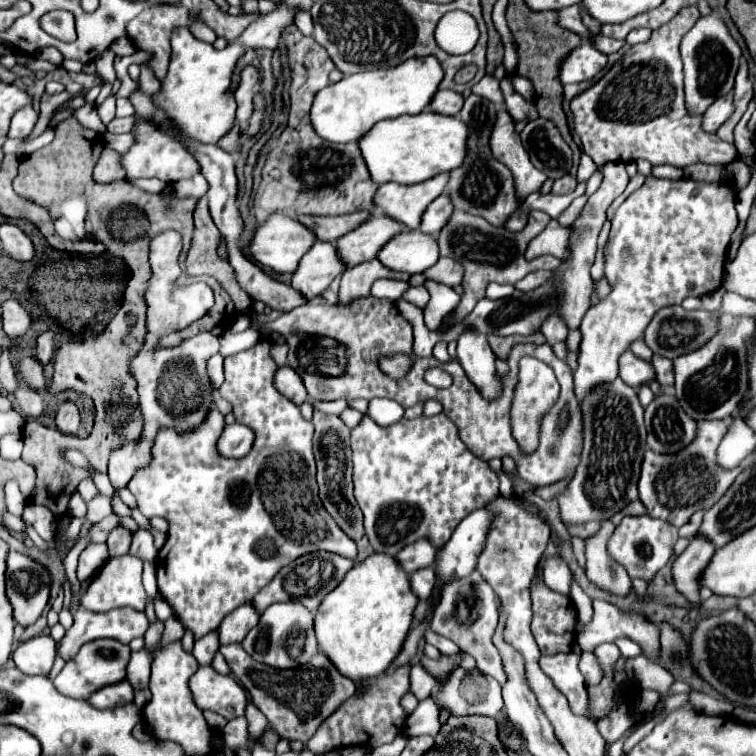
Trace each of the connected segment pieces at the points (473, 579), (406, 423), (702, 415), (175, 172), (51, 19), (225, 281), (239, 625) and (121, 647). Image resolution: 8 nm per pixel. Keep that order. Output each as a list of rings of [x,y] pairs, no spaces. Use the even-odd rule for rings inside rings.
[[[473,572],[467,578],[445,582],[443,592],[441,592],[441,602],[437,604],[433,620],[431,620],[431,630],[453,640],[461,648],[461,652],[471,654],[477,660],[477,668],[483,674],[489,674],[489,676],[497,678],[499,682],[505,682],[501,656],[491,642],[495,626],[497,626],[495,594],[493,594],[491,586],[487,584],[487,580],[483,580],[483,576],[479,572]]]
[[[437,414],[437,416],[419,416],[415,420],[407,420],[407,418],[401,418],[399,422],[391,424],[391,426],[379,426],[371,416],[363,416],[363,422],[359,422],[359,426],[355,426],[351,430],[351,452],[353,452],[353,494],[355,494],[355,500],[365,516],[365,532],[369,536],[369,542],[371,546],[375,548],[375,552],[385,552],[385,554],[397,554],[399,550],[403,550],[407,544],[419,540],[419,538],[429,538],[433,542],[435,548],[441,548],[447,538],[451,538],[455,526],[473,510],[479,510],[483,506],[487,506],[487,502],[491,502],[491,498],[497,498],[499,496],[499,478],[497,474],[489,468],[489,464],[481,458],[477,458],[475,454],[471,454],[471,450],[467,450],[467,446],[463,444],[463,440],[459,438],[459,430],[457,426],[447,420],[445,414]]]
[[[721,316],[721,330],[705,346],[673,360],[675,396],[683,410],[693,420],[729,418],[747,392],[747,346],[745,342],[755,334],[753,318]]]
[[[137,118],[137,128],[133,130],[133,134],[137,136],[137,144],[121,158],[121,164],[127,170],[127,178],[133,178],[133,176],[159,178],[159,180],[171,184],[171,182],[179,182],[179,180],[185,180],[189,176],[195,176],[195,174],[201,172],[197,160],[191,158],[191,154],[187,152],[185,142],[177,140],[171,134],[159,132],[151,122]]]
[[[65,10],[47,12],[41,18],[41,28],[47,34],[59,38],[59,40],[65,40],[65,42],[73,42],[75,40],[75,20],[73,20],[71,12],[65,12]]]
[[[199,198],[197,200],[197,208],[195,208],[195,234],[193,234],[193,244],[191,244],[191,250],[189,250],[189,256],[187,256],[187,274],[189,276],[213,276],[219,280],[219,284],[227,290],[227,294],[231,296],[237,312],[243,312],[251,306],[251,298],[249,294],[239,286],[239,282],[235,282],[235,270],[231,270],[231,264],[223,258],[219,258],[217,254],[217,248],[219,248],[219,242],[221,242],[221,234],[209,214],[209,206],[207,206],[207,198]]]
[[[249,604],[239,606],[233,610],[217,628],[219,644],[239,644],[247,636],[247,632],[259,622],[259,616],[255,614],[255,608]]]
[[[93,640],[83,644],[83,648],[79,650],[79,654],[75,658],[71,658],[65,668],[59,672],[59,676],[53,680],[55,688],[71,698],[81,698],[87,700],[95,690],[121,682],[127,678],[127,662],[129,662],[131,650],[127,644],[121,644],[119,640]]]

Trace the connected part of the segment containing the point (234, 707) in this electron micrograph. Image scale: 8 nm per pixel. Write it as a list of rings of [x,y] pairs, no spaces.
[[[201,666],[191,676],[189,688],[201,710],[217,712],[227,720],[245,714],[247,692],[233,676],[223,676],[211,666]]]

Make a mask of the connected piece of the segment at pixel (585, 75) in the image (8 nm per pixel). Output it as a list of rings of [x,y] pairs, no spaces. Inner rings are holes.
[[[583,42],[575,50],[571,50],[571,54],[567,54],[567,62],[563,62],[563,66],[559,70],[559,80],[563,84],[589,80],[605,64],[607,64],[607,56],[599,50],[595,50],[595,46],[591,42]]]

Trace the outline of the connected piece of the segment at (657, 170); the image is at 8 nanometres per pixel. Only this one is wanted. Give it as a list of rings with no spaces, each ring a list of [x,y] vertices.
[[[653,166],[651,176],[655,176],[655,178],[671,178],[671,180],[681,180],[681,178],[683,178],[683,170],[673,168],[673,166]]]

